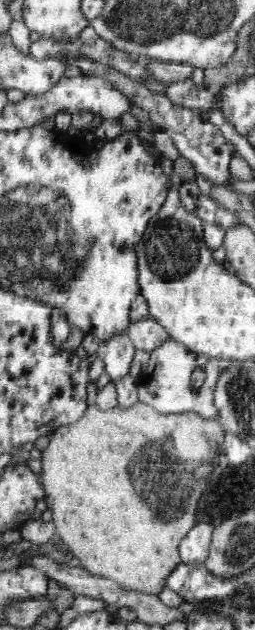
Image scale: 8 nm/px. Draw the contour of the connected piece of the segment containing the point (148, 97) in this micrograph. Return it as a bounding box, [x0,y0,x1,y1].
[57,54,233,187]

